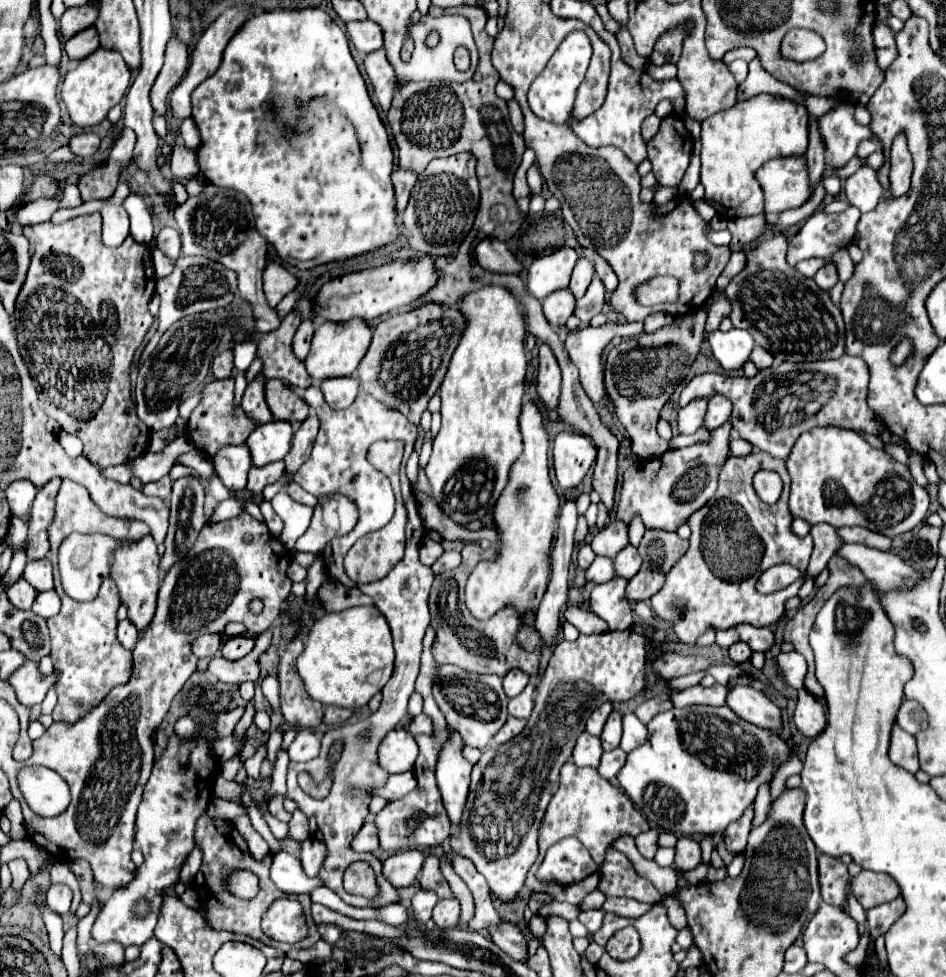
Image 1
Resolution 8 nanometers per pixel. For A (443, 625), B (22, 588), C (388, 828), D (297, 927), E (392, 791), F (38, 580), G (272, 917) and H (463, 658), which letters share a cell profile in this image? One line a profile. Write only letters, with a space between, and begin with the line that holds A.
A H
B
C
D G
E
F

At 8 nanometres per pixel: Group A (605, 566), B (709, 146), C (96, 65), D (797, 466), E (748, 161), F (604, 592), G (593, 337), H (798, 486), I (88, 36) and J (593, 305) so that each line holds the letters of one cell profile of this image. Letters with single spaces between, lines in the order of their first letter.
A
B E
C
D H
F
G
I
J

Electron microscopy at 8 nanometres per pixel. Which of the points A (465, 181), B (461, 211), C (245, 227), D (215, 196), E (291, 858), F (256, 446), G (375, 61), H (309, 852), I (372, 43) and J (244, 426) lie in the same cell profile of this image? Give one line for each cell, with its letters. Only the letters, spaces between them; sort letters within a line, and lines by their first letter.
A B
C D
E
F
G
H
I
J

